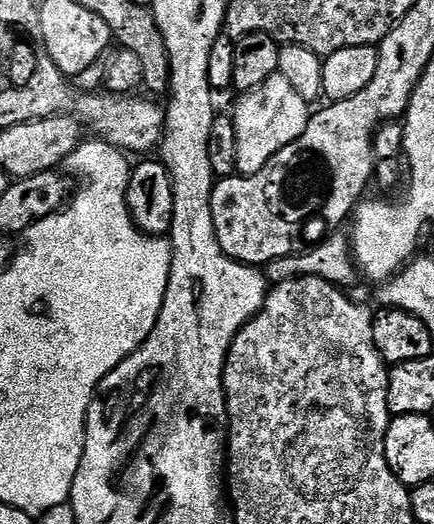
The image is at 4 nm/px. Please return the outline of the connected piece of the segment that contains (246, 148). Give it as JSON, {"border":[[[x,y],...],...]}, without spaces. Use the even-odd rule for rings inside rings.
{"border":[[[279,73],[258,88],[245,92],[232,118],[237,141],[236,168],[241,176],[258,173],[283,147],[300,138],[311,116],[309,102],[295,91]]]}

